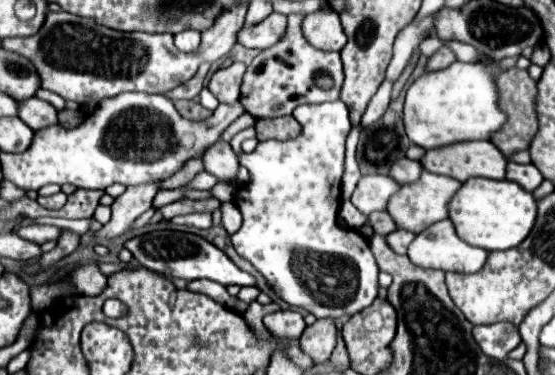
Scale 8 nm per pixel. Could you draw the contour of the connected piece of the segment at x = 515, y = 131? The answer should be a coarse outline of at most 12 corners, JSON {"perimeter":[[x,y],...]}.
{"perimeter":[[527,70],[501,72],[501,108],[509,112],[493,144],[505,156],[537,134],[537,82]]}

